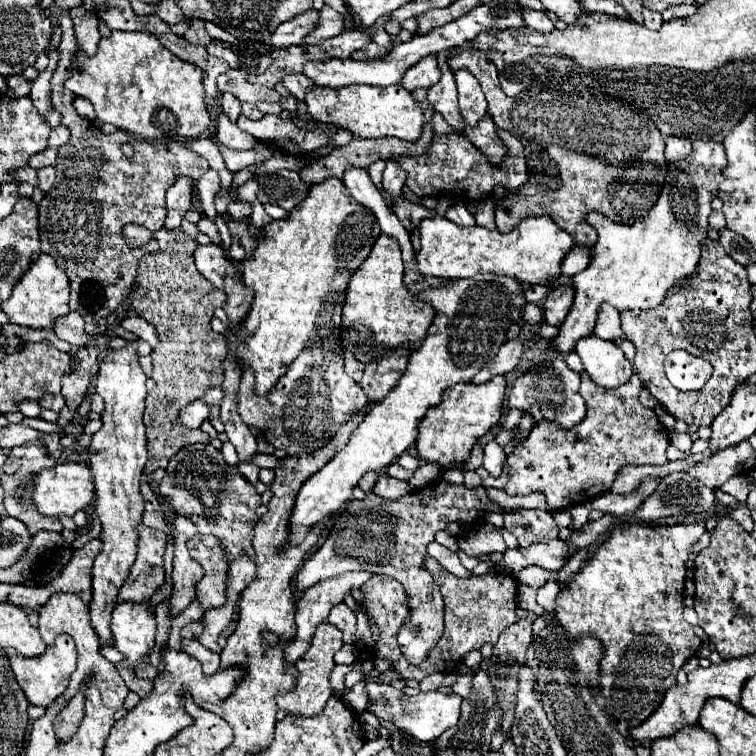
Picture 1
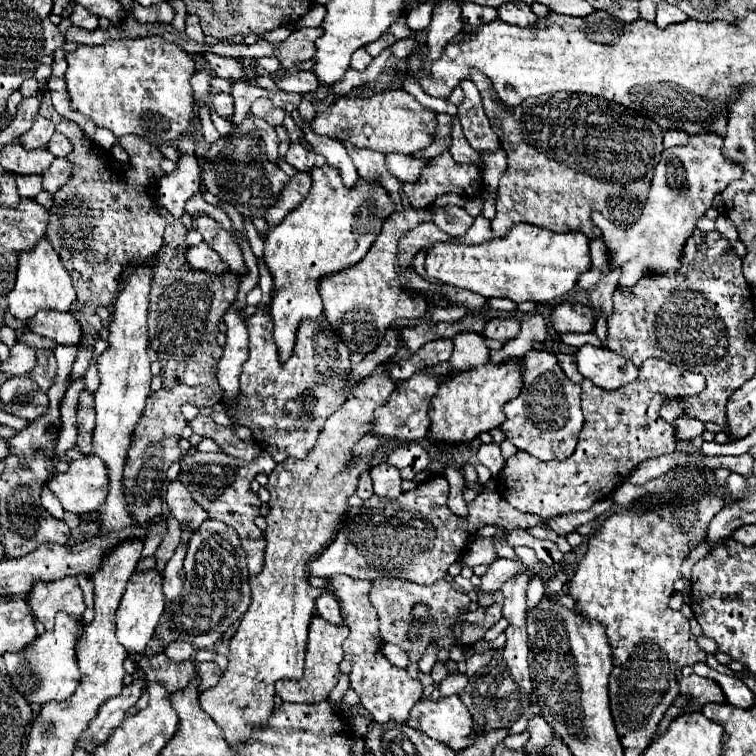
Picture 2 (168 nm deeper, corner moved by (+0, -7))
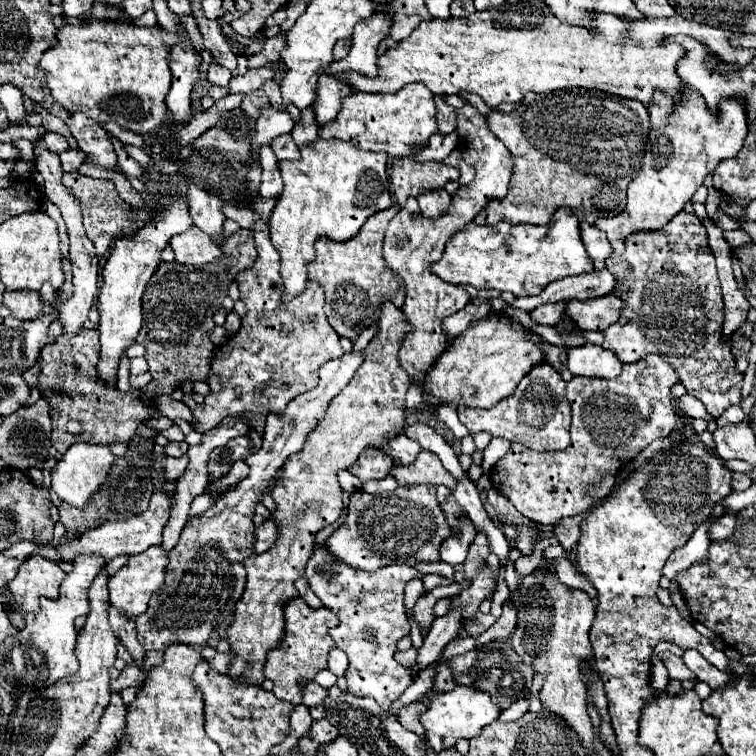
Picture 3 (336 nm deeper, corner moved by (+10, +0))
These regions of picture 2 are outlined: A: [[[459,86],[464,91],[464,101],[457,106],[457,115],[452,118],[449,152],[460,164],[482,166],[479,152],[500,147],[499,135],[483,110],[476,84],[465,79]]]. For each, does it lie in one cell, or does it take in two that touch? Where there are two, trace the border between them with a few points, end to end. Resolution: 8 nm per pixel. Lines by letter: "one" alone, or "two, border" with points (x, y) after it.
A: two, border (457, 114), (463, 136), (478, 153)

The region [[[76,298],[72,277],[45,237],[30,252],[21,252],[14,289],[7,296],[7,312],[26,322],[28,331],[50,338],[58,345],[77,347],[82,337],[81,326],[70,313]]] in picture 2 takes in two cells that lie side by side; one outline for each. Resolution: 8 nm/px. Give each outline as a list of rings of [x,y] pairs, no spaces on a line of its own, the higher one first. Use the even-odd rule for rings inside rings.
[[[45,237],[30,252],[21,252],[14,289],[7,296],[7,312],[14,318],[29,323],[39,311],[70,312],[76,298],[72,277]]]
[[[39,311],[27,323],[27,330],[69,347],[77,347],[82,337],[81,326],[70,312]]]

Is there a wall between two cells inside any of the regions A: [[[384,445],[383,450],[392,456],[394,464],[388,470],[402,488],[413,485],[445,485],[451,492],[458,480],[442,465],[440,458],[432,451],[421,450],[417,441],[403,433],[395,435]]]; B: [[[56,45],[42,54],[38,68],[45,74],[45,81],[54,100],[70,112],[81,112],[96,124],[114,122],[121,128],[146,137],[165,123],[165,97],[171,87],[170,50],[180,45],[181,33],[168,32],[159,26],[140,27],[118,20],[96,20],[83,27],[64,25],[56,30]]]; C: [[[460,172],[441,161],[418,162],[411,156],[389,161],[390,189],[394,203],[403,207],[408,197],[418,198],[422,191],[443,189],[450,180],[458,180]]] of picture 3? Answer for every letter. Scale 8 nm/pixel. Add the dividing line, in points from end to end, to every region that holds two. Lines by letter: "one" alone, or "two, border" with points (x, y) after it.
A: two, border (420, 449), (419, 453), (408, 464), (394, 464)
B: one
C: one

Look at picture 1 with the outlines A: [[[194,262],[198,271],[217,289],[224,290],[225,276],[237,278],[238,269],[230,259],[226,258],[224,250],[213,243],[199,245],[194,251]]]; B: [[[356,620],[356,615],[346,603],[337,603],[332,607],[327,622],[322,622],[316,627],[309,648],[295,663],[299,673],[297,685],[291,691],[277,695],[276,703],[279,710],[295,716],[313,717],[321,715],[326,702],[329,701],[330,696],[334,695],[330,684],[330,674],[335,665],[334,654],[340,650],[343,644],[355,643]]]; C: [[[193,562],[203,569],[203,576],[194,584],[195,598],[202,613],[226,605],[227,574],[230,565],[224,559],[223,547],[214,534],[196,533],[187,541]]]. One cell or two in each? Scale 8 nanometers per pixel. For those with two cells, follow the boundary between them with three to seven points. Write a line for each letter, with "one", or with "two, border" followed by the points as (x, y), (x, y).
A: one
B: two, border (327, 622), (335, 625), (341, 631), (343, 643)
C: one

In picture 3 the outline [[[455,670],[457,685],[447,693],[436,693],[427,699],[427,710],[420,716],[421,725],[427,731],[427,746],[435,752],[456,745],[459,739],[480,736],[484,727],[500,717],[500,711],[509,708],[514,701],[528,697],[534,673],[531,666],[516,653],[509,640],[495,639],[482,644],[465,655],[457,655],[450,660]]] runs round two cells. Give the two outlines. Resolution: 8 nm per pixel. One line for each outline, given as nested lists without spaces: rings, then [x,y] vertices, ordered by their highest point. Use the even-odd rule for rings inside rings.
[[[495,639],[482,644],[469,651],[465,655],[457,655],[450,660],[451,669],[455,670],[455,680],[459,685],[467,685],[475,689],[491,693],[500,708],[509,708],[514,701],[528,697],[528,691],[532,687],[534,673],[531,666],[525,665],[525,661],[516,653],[509,640]]]
[[[457,685],[447,693],[436,693],[427,699],[427,710],[420,716],[421,725],[427,731],[427,746],[435,752],[456,745],[459,739],[472,739],[480,736],[484,727],[500,717],[499,705],[491,698],[491,693],[467,685]]]

